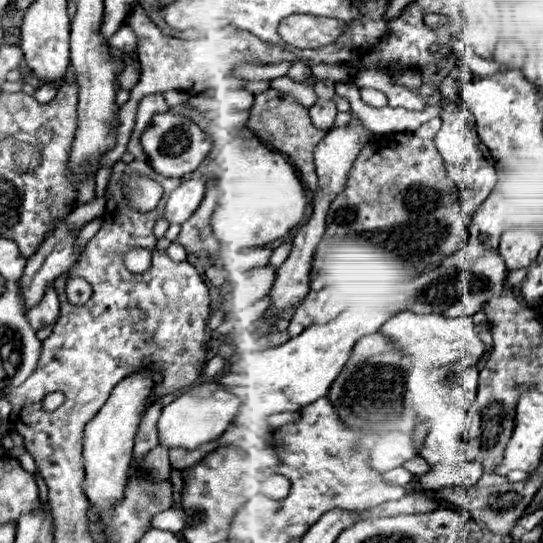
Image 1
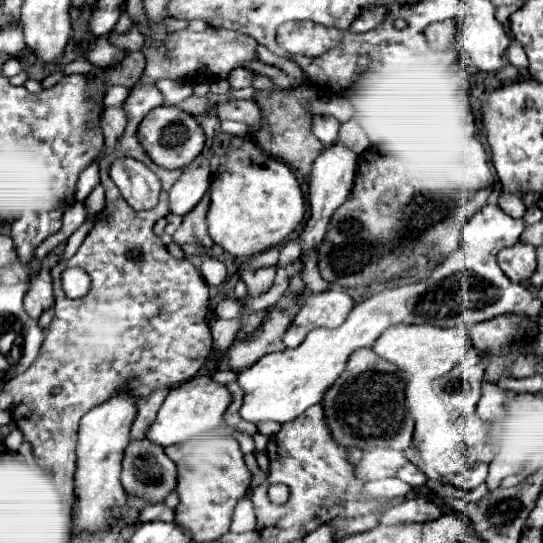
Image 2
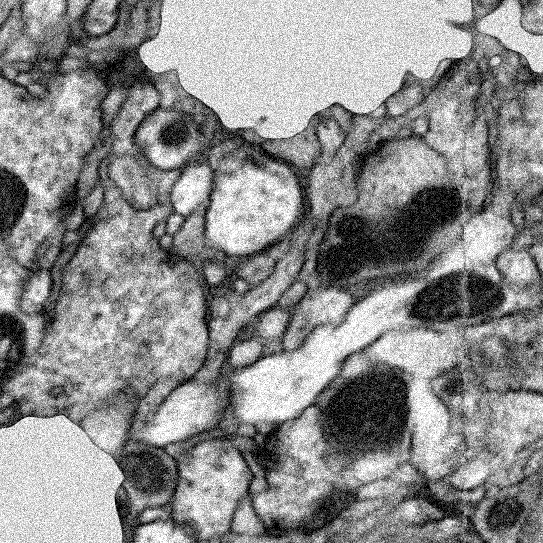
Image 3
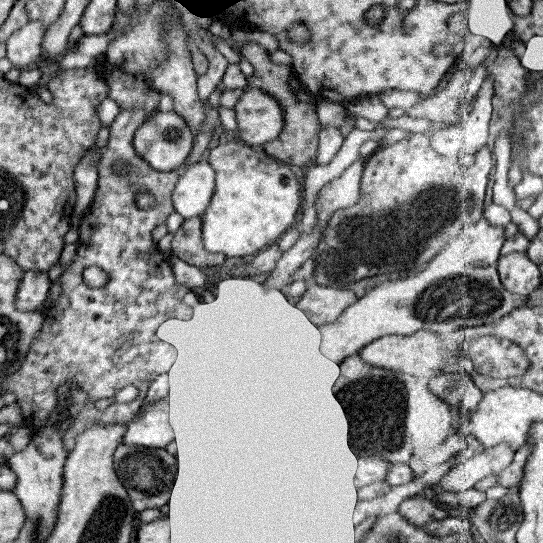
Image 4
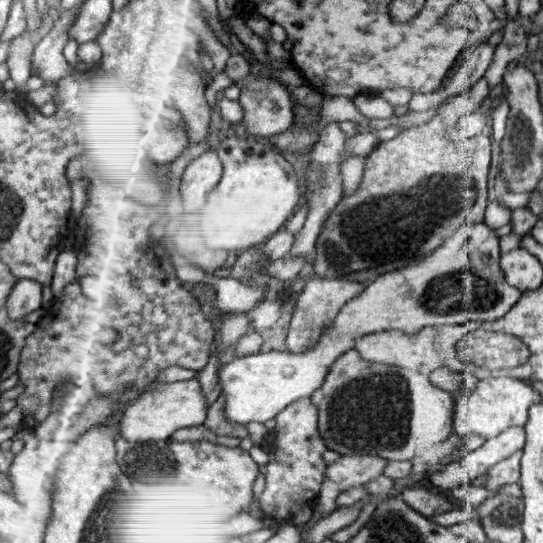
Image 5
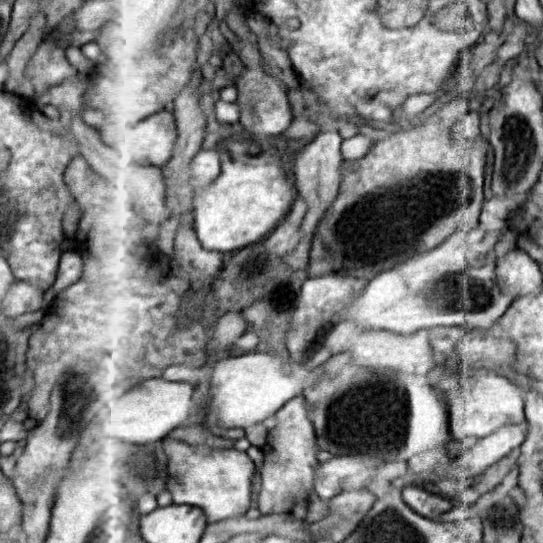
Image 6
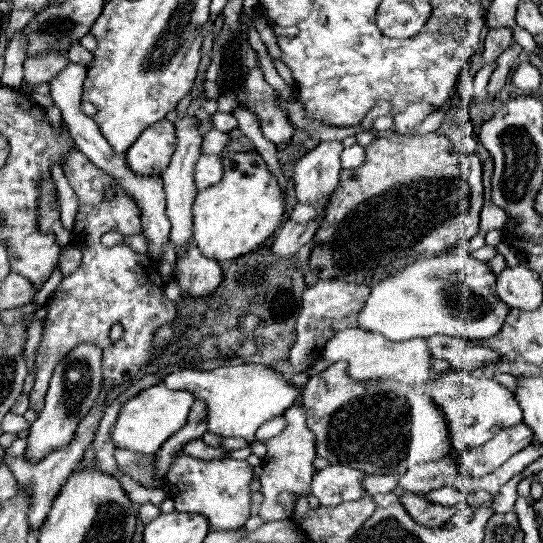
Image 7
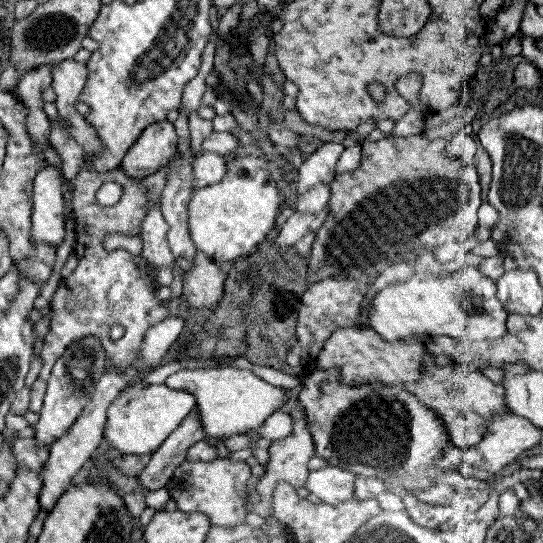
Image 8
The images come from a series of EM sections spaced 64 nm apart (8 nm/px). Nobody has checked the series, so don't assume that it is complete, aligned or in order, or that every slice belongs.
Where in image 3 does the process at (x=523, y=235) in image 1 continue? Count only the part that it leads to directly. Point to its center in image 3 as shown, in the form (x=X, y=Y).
(x=517, y=267)

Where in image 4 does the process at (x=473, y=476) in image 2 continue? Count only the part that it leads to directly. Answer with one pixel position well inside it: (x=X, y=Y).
(x=494, y=461)

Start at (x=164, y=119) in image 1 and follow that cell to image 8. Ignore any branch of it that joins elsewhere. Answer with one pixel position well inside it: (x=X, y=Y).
(x=159, y=145)

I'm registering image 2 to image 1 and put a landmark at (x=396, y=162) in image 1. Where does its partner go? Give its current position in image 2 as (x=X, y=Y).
(x=396, y=170)

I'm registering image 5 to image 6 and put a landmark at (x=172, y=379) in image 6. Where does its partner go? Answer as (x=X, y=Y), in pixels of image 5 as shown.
(x=176, y=379)

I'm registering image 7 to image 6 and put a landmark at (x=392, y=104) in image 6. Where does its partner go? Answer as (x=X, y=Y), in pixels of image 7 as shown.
(x=392, y=112)

